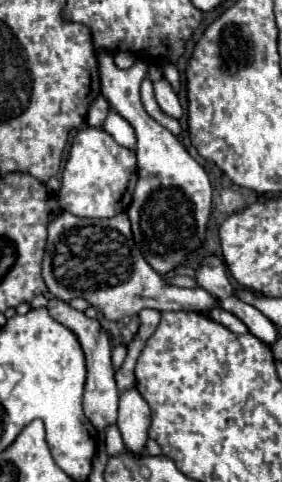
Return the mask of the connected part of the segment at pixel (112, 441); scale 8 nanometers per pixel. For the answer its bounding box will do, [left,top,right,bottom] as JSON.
[104,425,124,455]

